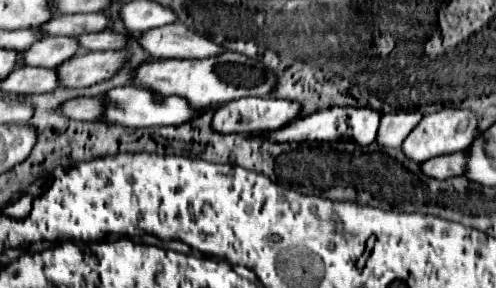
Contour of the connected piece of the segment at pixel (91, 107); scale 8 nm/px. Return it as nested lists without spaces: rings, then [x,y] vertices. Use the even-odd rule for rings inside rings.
[[[74,97],[60,105],[60,115],[82,119],[82,121],[94,121],[96,117],[102,117],[104,99],[102,97]]]

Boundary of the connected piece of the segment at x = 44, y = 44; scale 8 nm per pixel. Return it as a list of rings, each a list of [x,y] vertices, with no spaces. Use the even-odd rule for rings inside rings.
[[[44,37],[20,51],[20,55],[24,57],[24,65],[54,69],[56,65],[74,57],[78,51],[80,45],[74,37]]]

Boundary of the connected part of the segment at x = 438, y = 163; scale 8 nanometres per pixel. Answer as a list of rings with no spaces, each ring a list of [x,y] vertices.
[[[450,153],[450,155],[438,155],[420,165],[420,171],[432,179],[450,179],[458,177],[464,173],[464,163],[466,163],[466,153]]]

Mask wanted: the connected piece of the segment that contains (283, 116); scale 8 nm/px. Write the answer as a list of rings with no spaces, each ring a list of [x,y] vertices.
[[[246,97],[224,103],[216,109],[212,119],[212,129],[218,133],[260,133],[284,127],[294,121],[300,113],[300,105],[296,101],[284,99],[260,99]]]

